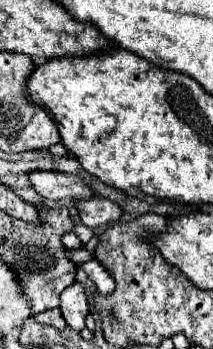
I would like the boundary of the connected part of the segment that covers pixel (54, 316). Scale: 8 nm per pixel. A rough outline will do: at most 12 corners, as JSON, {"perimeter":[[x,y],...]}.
{"perimeter":[[48,309],[34,315],[34,319],[64,329],[64,319],[60,309]]}

